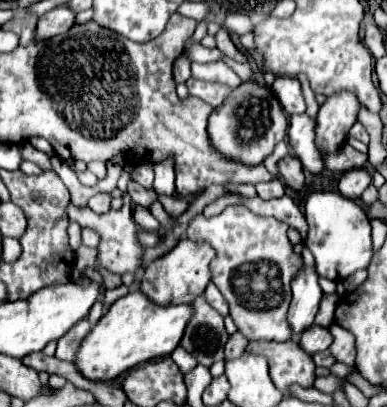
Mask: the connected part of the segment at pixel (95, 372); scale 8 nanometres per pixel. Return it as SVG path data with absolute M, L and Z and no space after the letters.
M132 290L124 298L116 300L106 316L102 316L100 322L92 328L90 336L82 342L74 364L90 380L112 380L118 374L138 366L140 362L172 354L172 350L182 340L186 322L190 322L192 316L192 304L160 306L154 304L144 292Z

